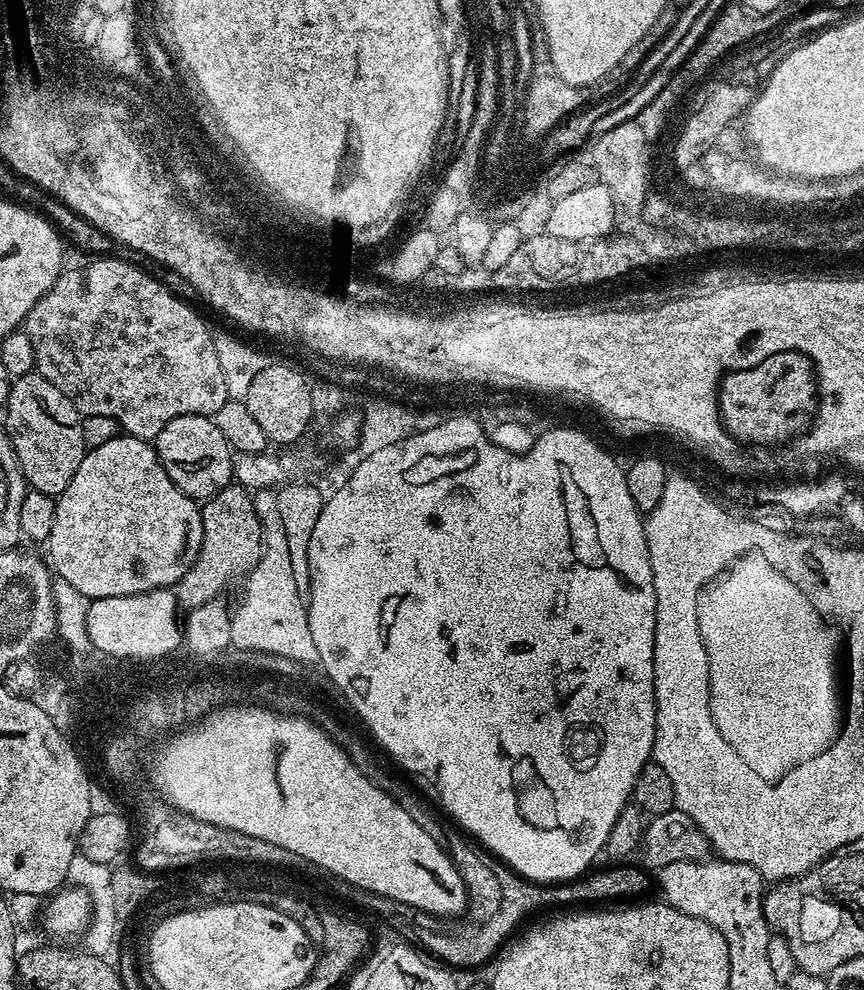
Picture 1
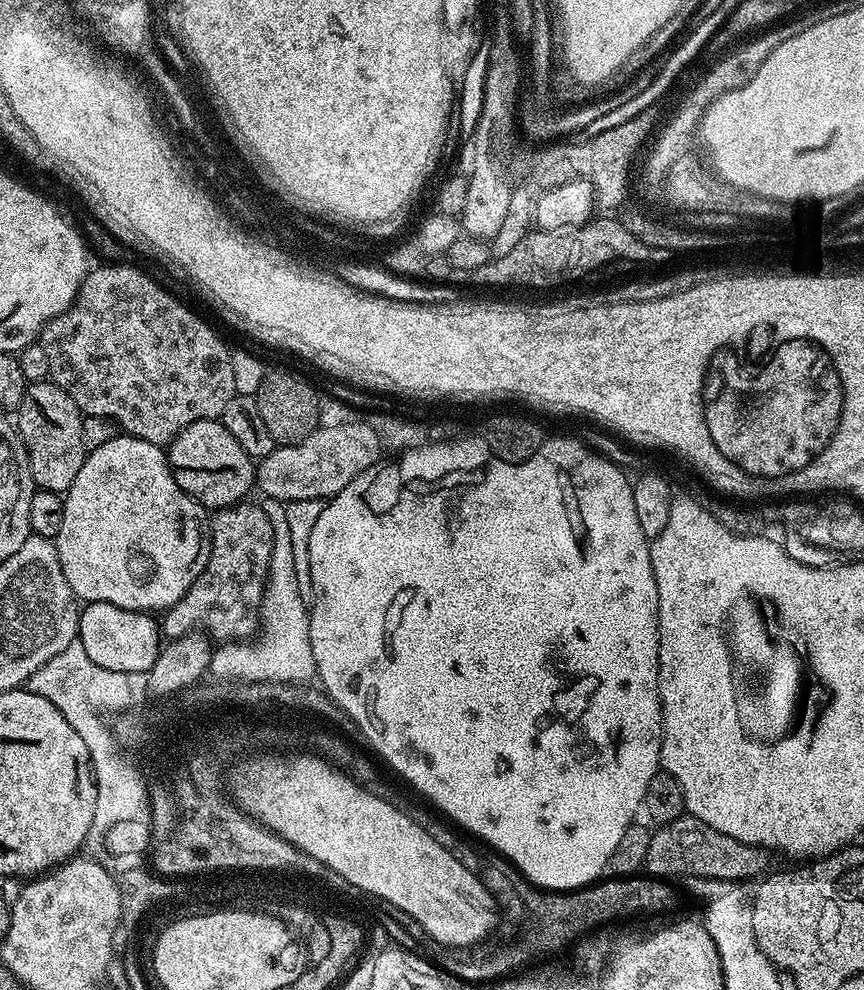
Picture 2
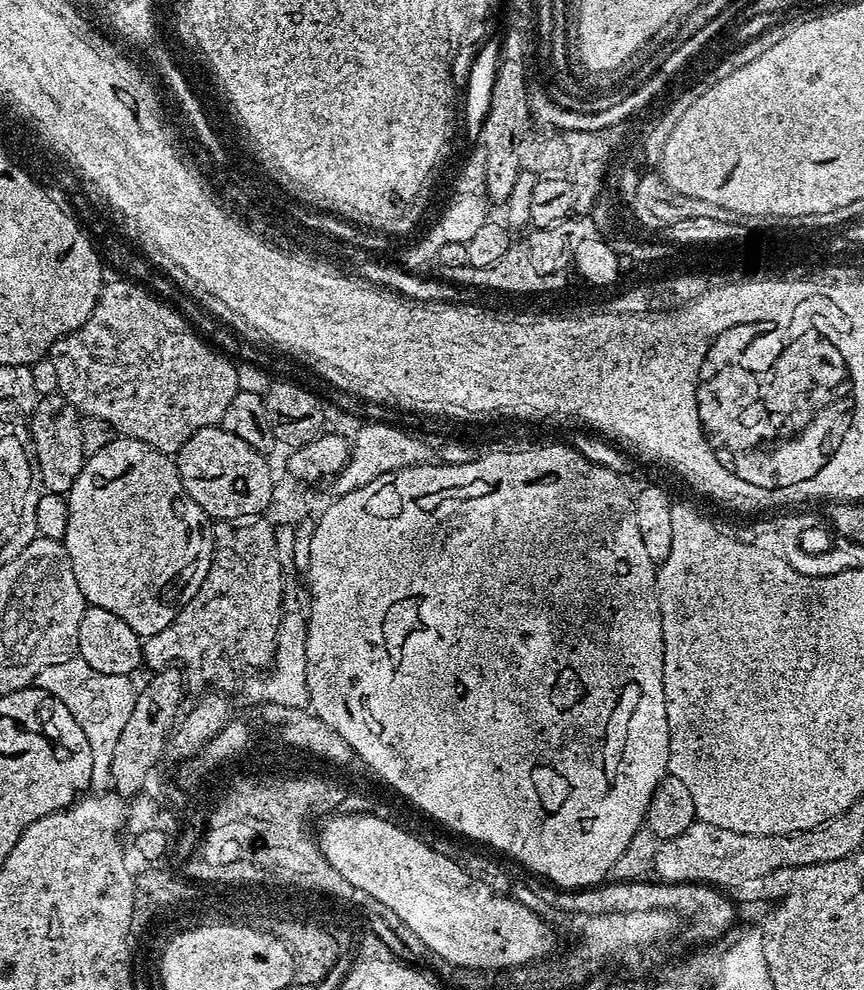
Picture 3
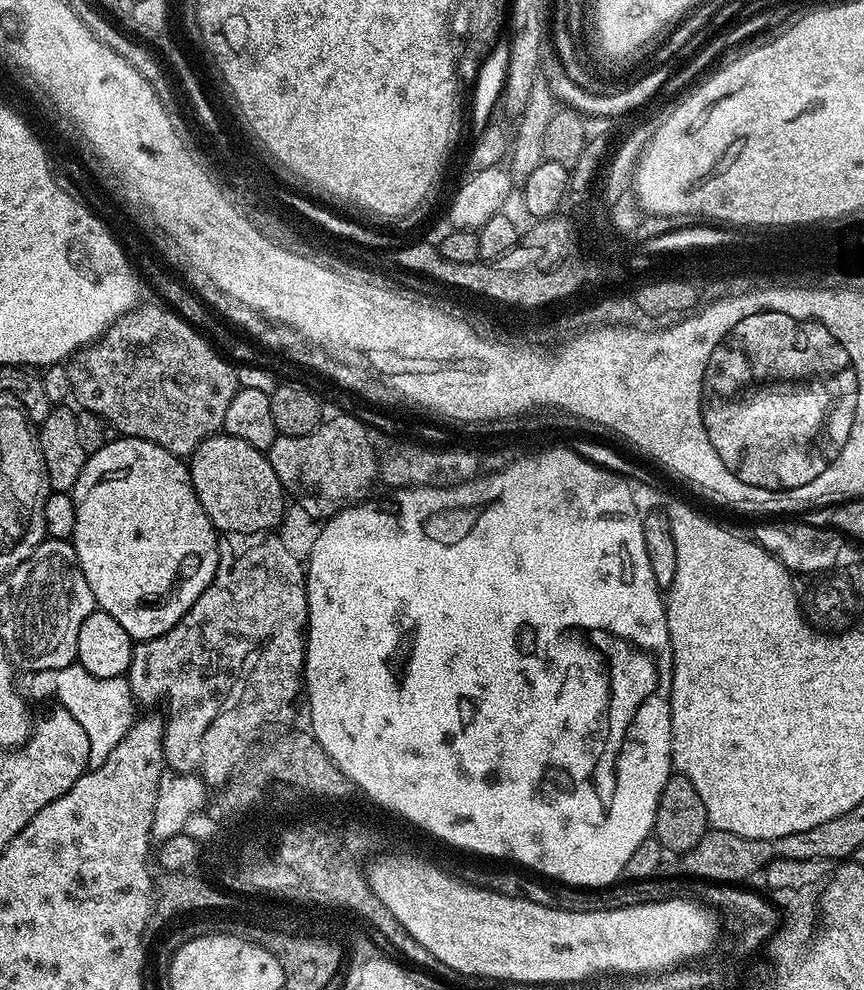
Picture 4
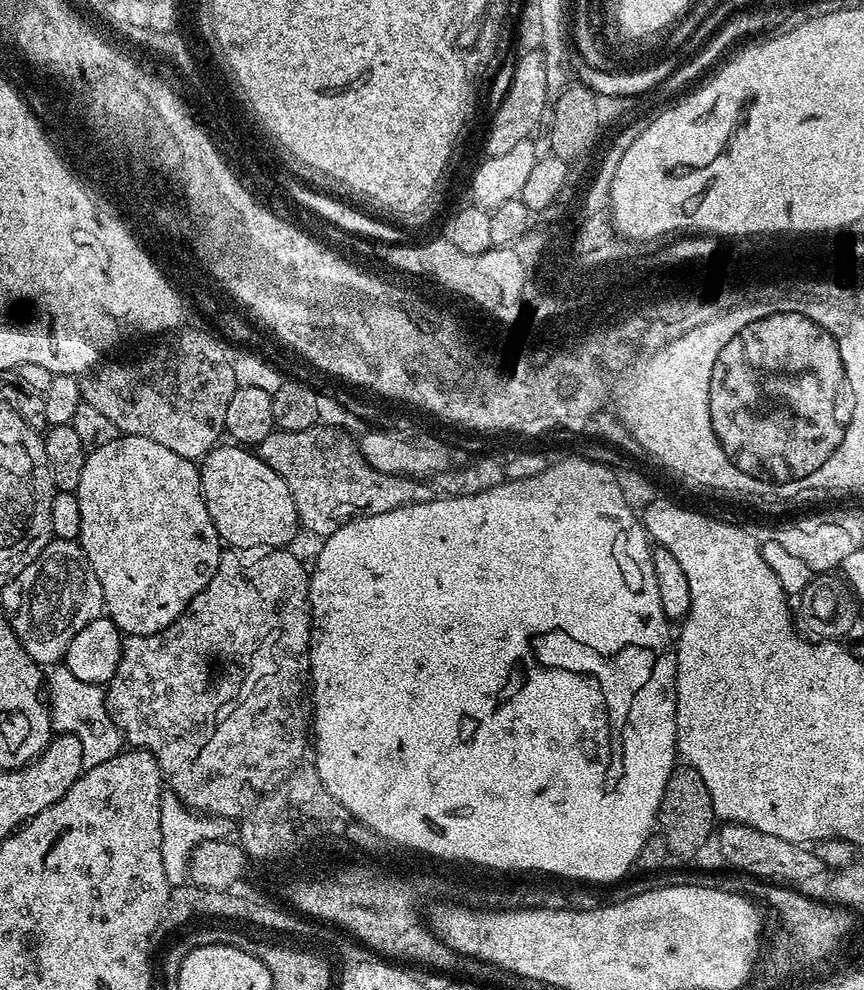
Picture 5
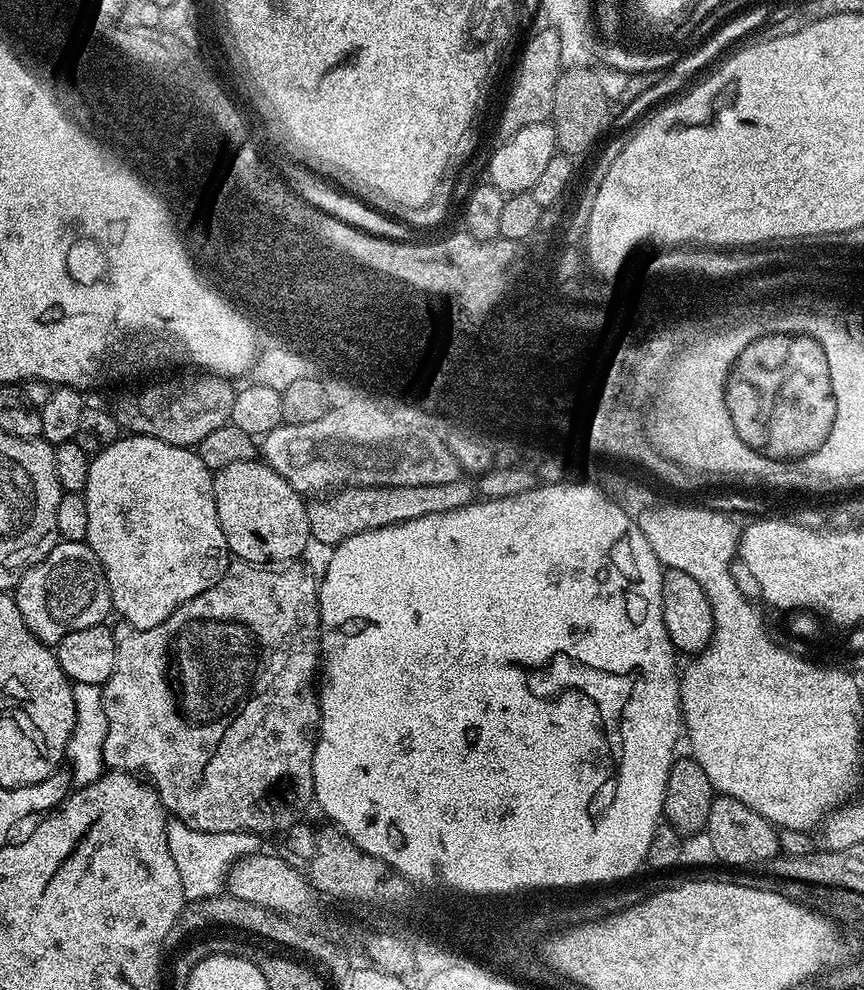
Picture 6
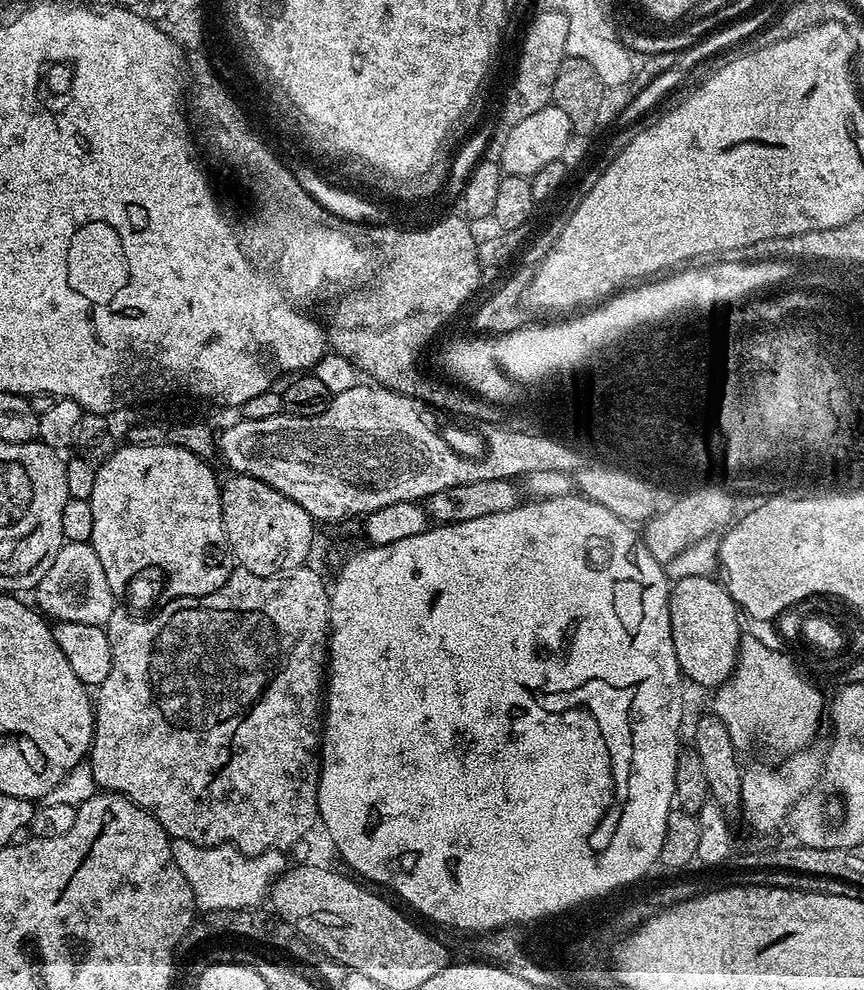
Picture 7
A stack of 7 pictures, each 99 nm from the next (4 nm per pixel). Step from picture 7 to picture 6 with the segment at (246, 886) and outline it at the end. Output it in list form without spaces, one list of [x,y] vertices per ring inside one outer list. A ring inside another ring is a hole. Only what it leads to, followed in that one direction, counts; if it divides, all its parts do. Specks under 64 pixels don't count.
[[[172,818],[166,830],[166,846],[170,846],[170,858],[178,866],[184,894],[188,900],[201,900],[219,896],[225,891],[228,871],[242,858],[261,851],[261,837],[254,832],[203,832],[186,826],[186,822]]]

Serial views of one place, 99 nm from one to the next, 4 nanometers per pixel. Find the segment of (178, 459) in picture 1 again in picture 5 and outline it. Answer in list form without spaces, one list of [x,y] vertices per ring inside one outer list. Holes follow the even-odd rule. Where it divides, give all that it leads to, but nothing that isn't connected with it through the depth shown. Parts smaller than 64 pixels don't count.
[[[221,442],[216,447],[209,450],[203,460],[198,464],[200,470],[200,485],[202,486],[202,494],[206,502],[206,510],[210,510],[210,518],[214,522],[214,530],[218,530],[221,541],[230,548],[282,548],[290,545],[296,539],[301,531],[300,515],[298,514],[298,506],[294,506],[294,494],[290,494],[290,486],[277,474],[270,466],[266,466],[266,462],[255,451],[249,450],[247,447],[241,446],[235,442]]]

